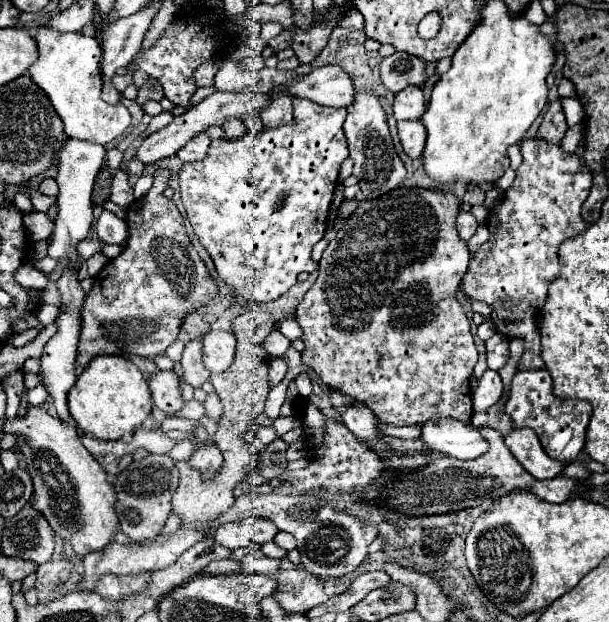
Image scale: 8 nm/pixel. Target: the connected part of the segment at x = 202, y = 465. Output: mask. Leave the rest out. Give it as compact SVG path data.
M208 443L204 447L198 447L192 457L188 459L188 465L194 467L196 471L200 471L200 477L210 481L214 475L220 473L220 467L222 467L224 459L222 459L222 453L220 449L214 445L214 443Z

